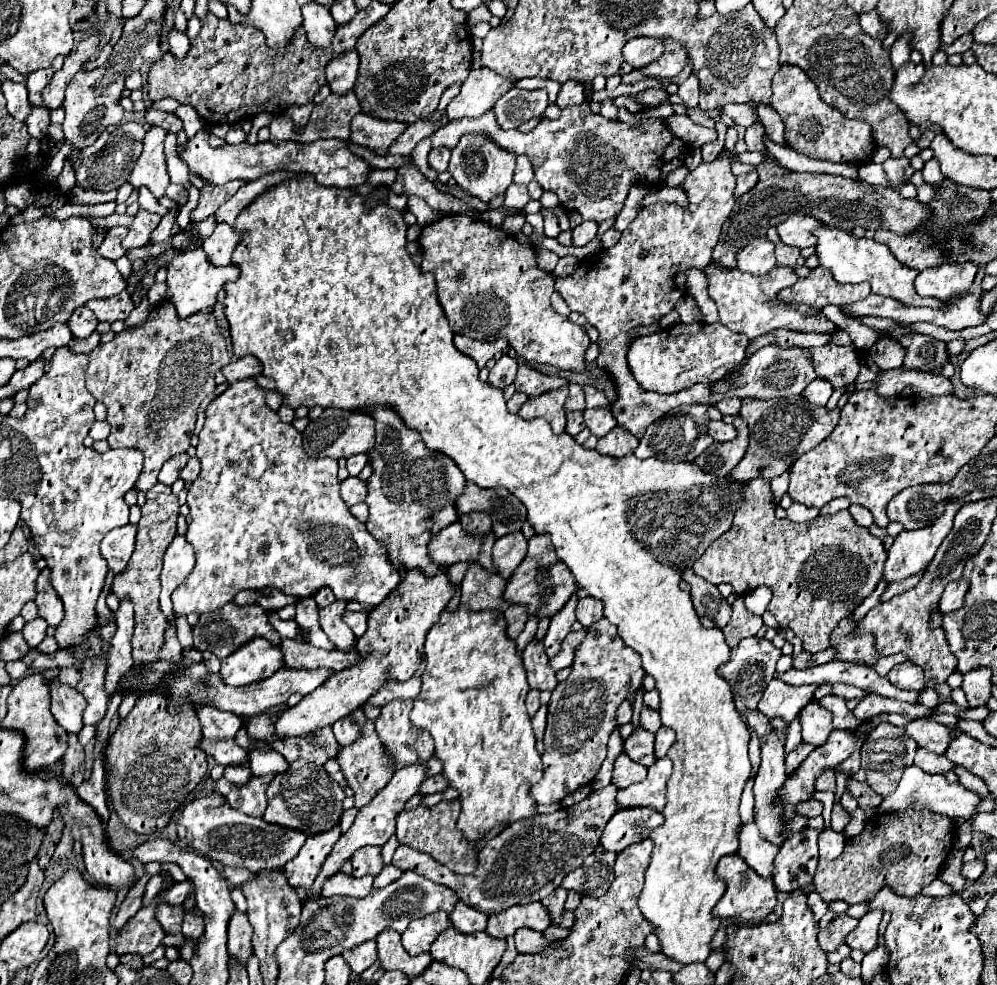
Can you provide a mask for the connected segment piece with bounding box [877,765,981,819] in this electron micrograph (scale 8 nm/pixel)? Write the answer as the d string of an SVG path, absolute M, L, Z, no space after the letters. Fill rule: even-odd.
M911 765L911 767L905 769L905 775L901 777L895 792L883 800L877 807L877 811L880 813L893 813L906 808L913 809L913 811L929 809L933 813L943 813L947 817L971 819L975 815L975 807L979 805L979 801L981 799L975 793L967 791L963 785L953 785L943 775L929 775L923 769Z

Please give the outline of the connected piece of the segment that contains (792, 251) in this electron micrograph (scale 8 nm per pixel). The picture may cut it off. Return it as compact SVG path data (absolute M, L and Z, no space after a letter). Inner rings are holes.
M777 243L775 245L775 257L777 257L777 265L793 267L797 257L799 257L799 249L791 247L791 245L785 245L785 243Z

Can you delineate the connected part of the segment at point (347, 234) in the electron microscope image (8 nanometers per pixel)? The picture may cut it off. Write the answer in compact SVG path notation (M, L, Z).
M299 175L295 179L289 179L277 187L271 187L269 191L265 191L263 195L259 195L235 221L235 229L243 231L243 239L239 241L239 245L233 251L233 263L241 269L241 275L237 281L225 283L225 291L227 297L223 301L225 307L225 317L229 321L229 329L231 329L231 341L233 341L233 353L235 357L245 357L245 355L253 355L259 359L261 367L263 367L263 375L273 379L277 383L277 393L283 397L283 405L291 407L291 409L299 409L299 407L335 407L335 409L347 409L347 411L365 411L365 409L375 409L375 407L387 407L393 409L403 423L409 429L415 429L421 433L423 443L427 449L431 451L439 451L443 455L447 455L449 459L455 461L455 465L461 469L461 473L477 483L477 485L491 485L491 487L505 487L509 493L513 493L525 507L527 507L527 521L531 523L531 527L535 529L537 535L551 535L553 547L557 551L557 557L571 569L575 583L579 587L583 587L591 597L601 599L603 601L604 617L609 619L609 623L613 623L619 629L621 639L625 641L625 645L629 645L631 649L635 649L643 661L643 669L647 675L655 677L655 687L661 695L661 721L663 725L671 727L677 733L675 743L671 745L671 749L667 751L667 757L673 761L673 775L667 781L667 805L663 809L665 815L665 823L659 825L653 835L653 855L651 855L651 863L649 869L645 871L645 889L639 897L639 909L645 915L645 919L657 929L655 935L661 941L661 951L681 963L695 963L695 961L705 961L711 953L709 941L715 935L717 927L719 927L719 919L715 919L711 915L711 909L715 907L715 903L723 897L725 893L725 883L719 881L715 877L715 865L721 857L725 855L733 855L739 849L739 839L735 835L737 825L741 823L739 819L739 799L741 799L741 791L751 775L751 763L747 757L747 743L749 743L749 729L745 727L741 715L737 713L735 705L733 705L733 695L731 695L731 687L729 683L717 675L719 665L727 663L731 657L731 647L725 641L725 635L721 629L705 629L699 621L699 615L693 609L691 597L687 591L679 589L679 581L681 581L681 569L679 567L691 567L693 559L697 559L697 555L701 551L705 551L705 547L717 539L719 535L723 535L729 529L729 523L733 521L733 513L737 511L737 503L741 503L741 495L739 489L741 485L733 479L717 479L715 475L703 473L695 463L671 463L671 461L661 461L661 459L637 459L635 455L625 455L621 459L617 457L607 457L607 455L599 455L595 449L585 449L581 447L571 435L561 433L561 435L553 435L553 431L549 429L549 423L545 419L531 419L525 421L519 415L511 415L507 411L507 401L503 397L503 391L489 385L489 383L481 383L479 381L479 367L473 363L471 357L463 355L461 351L457 351L457 347L453 345L453 331L449 327L449 321L443 313L443 307L439 305L437 299L437 289L435 289L435 277L431 273L423 273L419 267L413 265L407 249L405 249L405 231L407 225L403 221L403 211L399 209L391 209L387 203L379 203L373 209L365 209L363 207L365 197L357 195L351 189L339 189L339 187L325 187L315 183L315 179L311 175Z

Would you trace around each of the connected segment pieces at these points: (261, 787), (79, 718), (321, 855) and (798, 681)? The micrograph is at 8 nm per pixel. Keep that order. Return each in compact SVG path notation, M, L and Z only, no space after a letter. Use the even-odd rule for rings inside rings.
M265 775L265 777L251 777L251 781L247 785L235 787L231 783L227 783L225 779L219 779L215 783L215 791L221 793L231 807L251 815L251 817L261 817L265 811L265 783L269 783L269 779L273 779L275 775Z
M55 677L51 679L51 713L67 733L77 735L83 729L85 707L85 697L77 689L57 683Z
M335 825L329 831L323 831L319 835L309 835L309 839L305 841L305 847L301 847L299 855L283 867L289 885L309 889L321 871L321 863L325 863L325 859L329 857L331 849L339 837L341 837L339 825Z
M829 661L825 665L809 667L805 671L789 669L787 673L775 673L775 677L783 679L789 685L831 685L831 683L845 683L855 685L859 689L907 701L911 705L919 703L919 691L903 691L899 687L893 687L887 677L879 677L877 671L871 665L865 663L853 663L853 661Z

